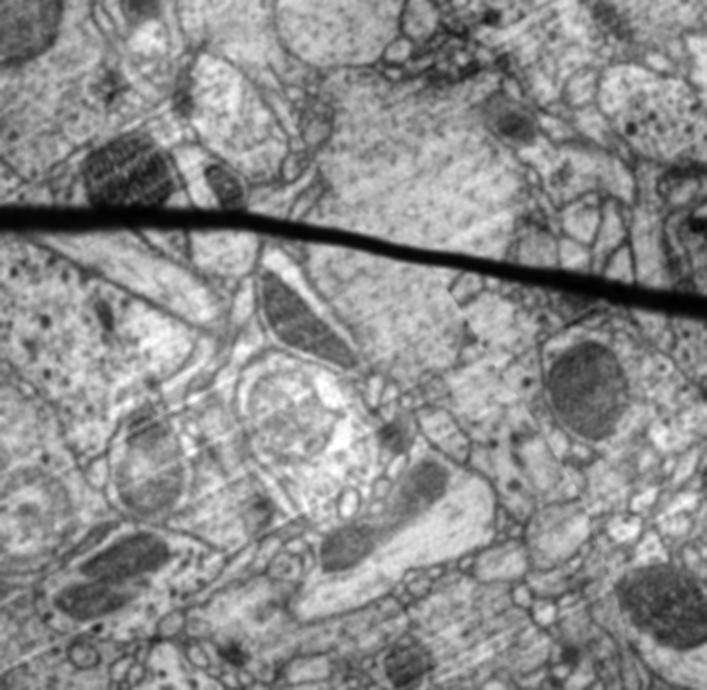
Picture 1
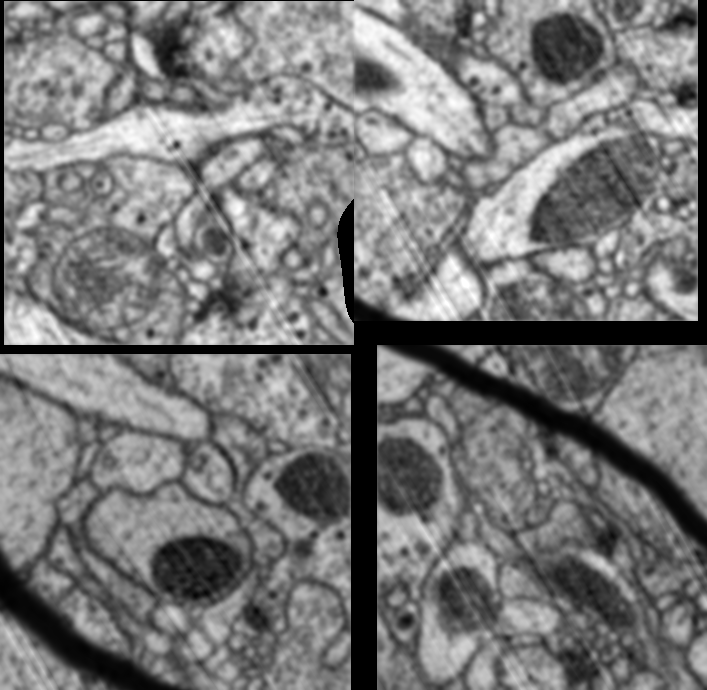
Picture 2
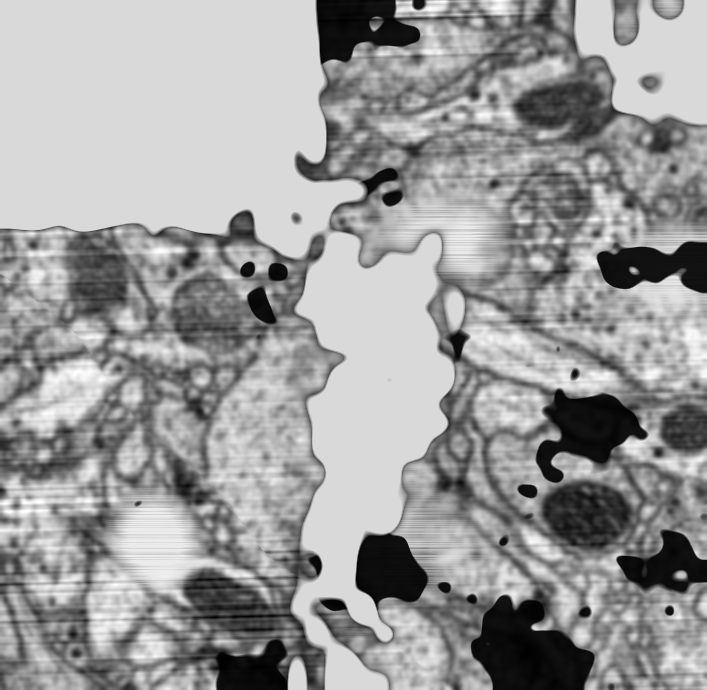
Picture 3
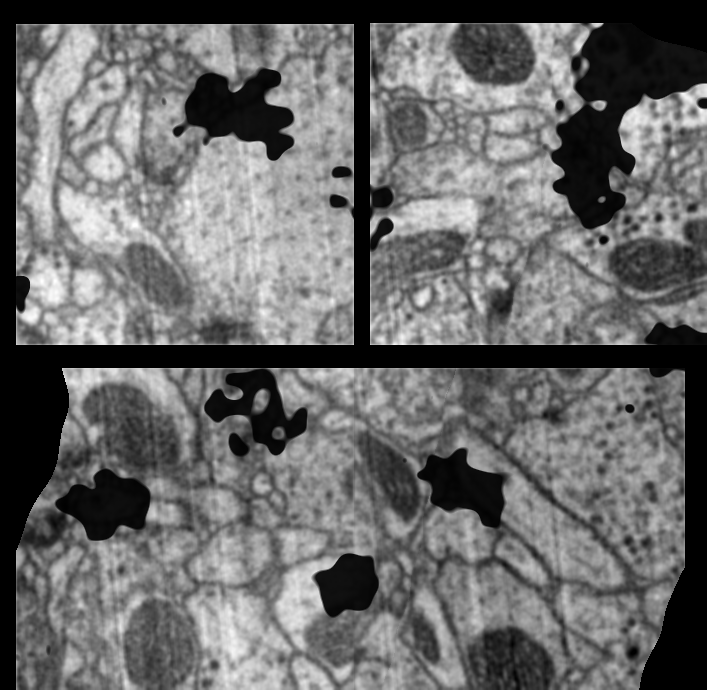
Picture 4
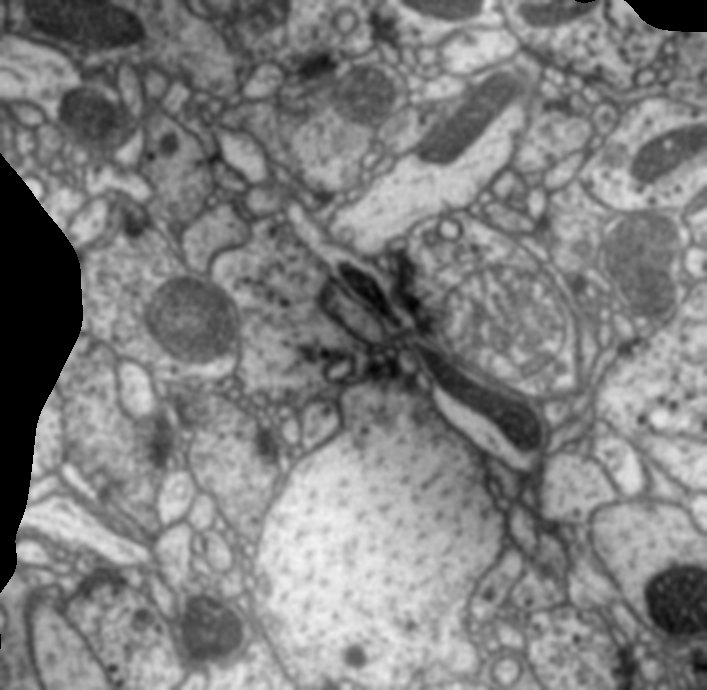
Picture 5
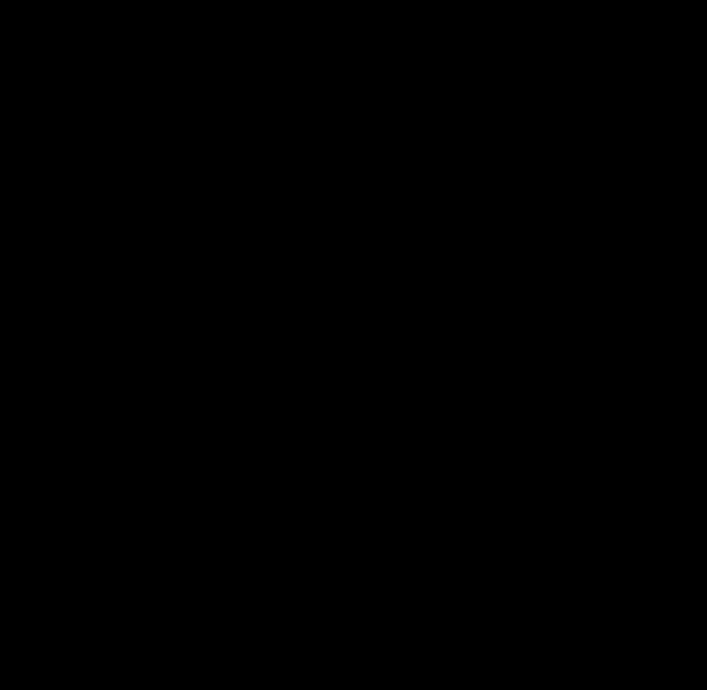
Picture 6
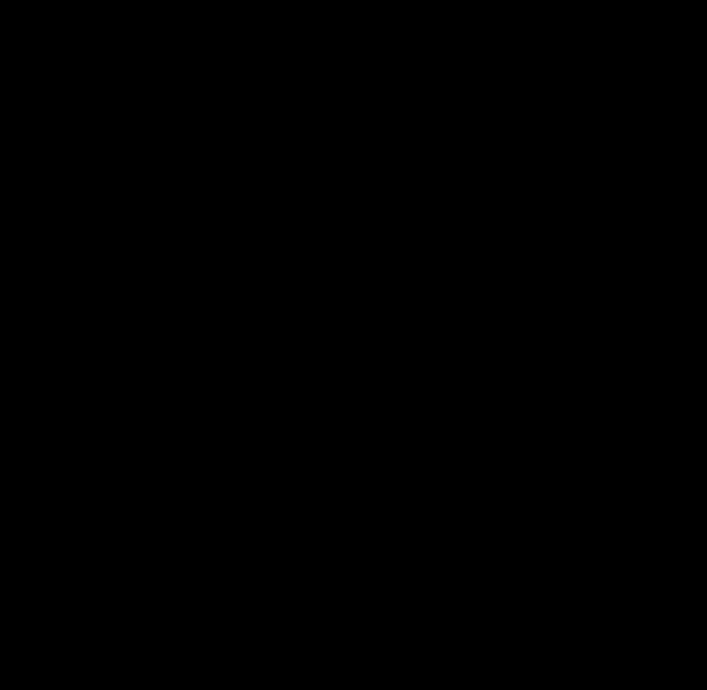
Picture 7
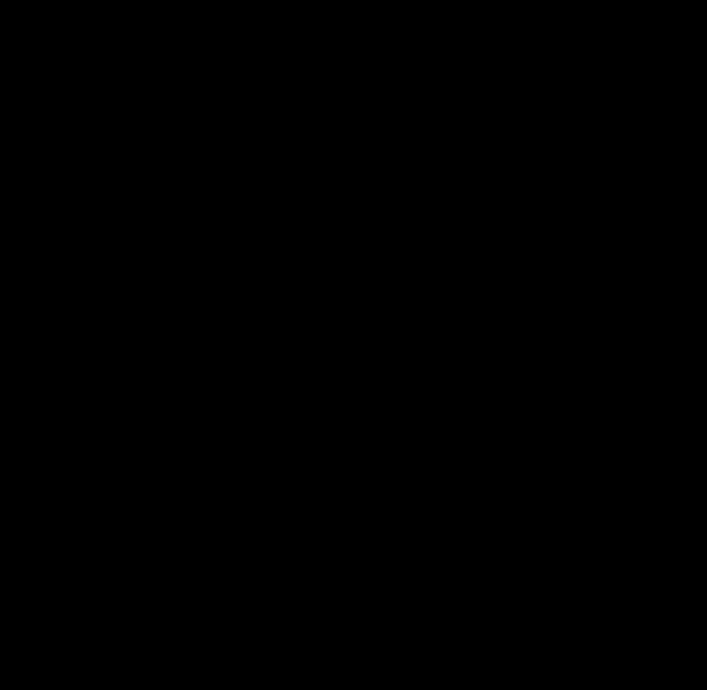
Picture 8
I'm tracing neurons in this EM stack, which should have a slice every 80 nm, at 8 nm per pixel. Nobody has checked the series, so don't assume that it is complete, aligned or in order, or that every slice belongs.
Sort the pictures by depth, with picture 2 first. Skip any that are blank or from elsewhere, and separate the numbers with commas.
2, 3, 4, 1, 5

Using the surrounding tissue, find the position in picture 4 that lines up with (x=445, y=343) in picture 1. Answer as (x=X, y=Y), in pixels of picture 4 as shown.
(x=291, y=77)

